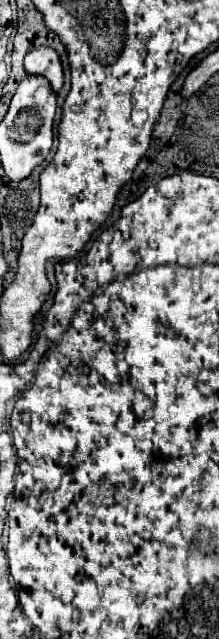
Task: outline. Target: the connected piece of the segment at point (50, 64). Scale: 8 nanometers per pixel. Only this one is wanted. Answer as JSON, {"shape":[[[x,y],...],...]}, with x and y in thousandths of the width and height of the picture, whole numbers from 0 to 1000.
{"shape":[[[183,72],[164,78],[146,78],[119,91],[110,91],[110,110],[137,119],[201,119],[237,141],[265,144],[283,138],[292,128],[292,116],[283,116],[283,100],[265,91],[265,81],[210,72]]]}

